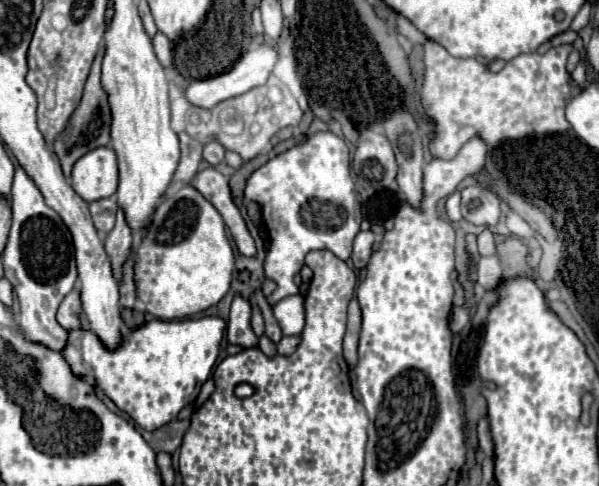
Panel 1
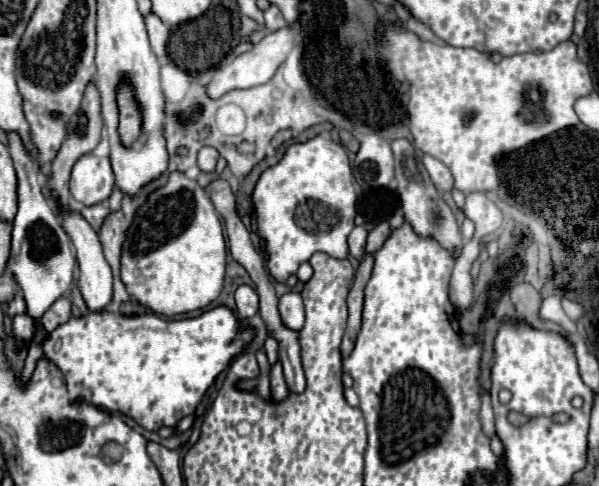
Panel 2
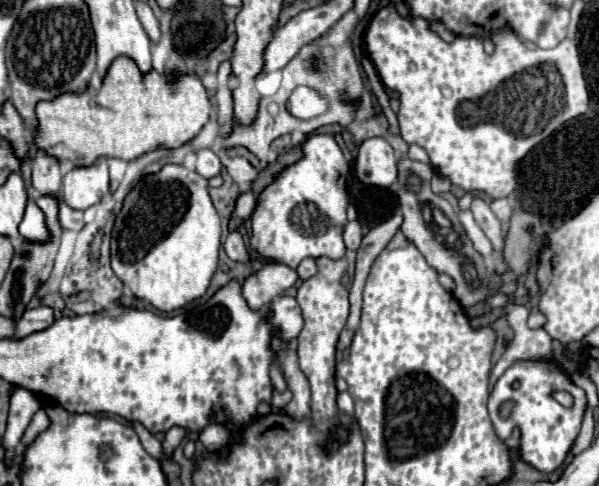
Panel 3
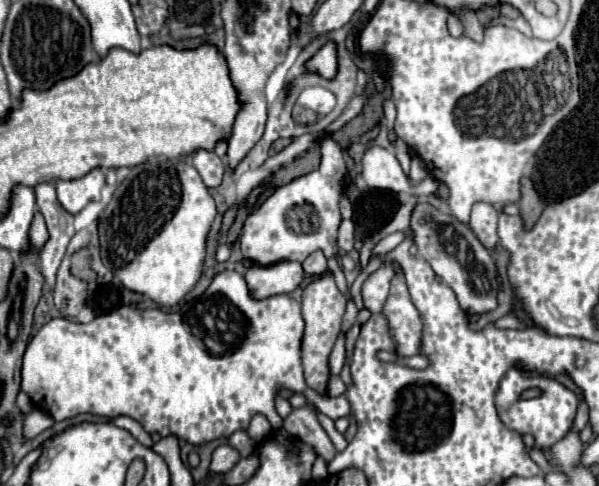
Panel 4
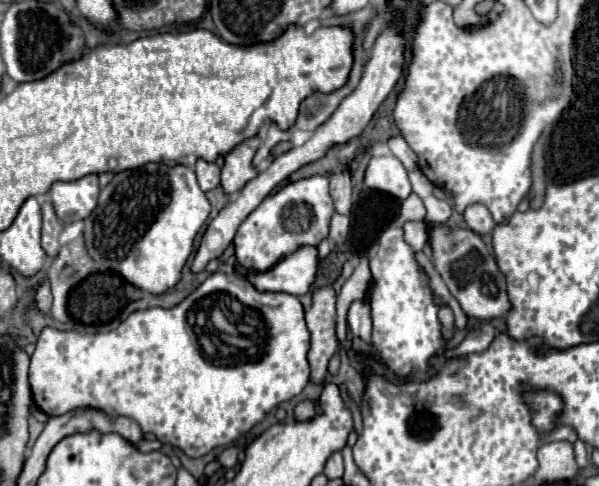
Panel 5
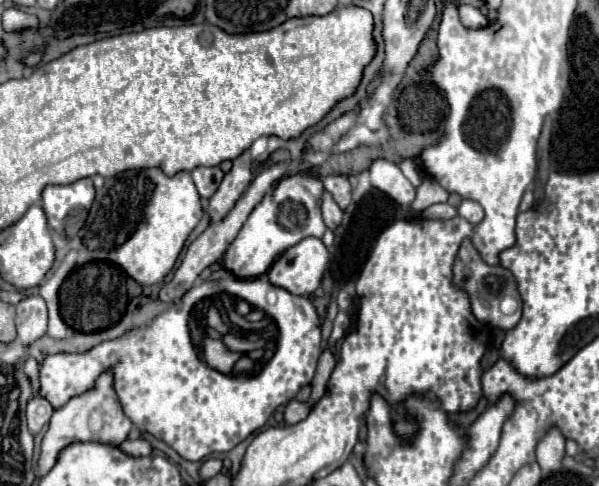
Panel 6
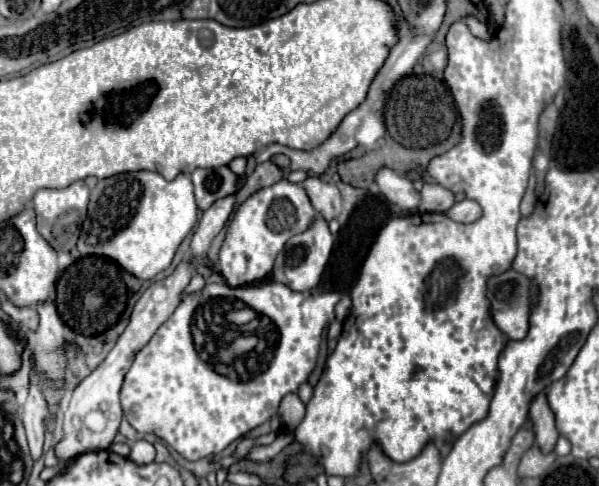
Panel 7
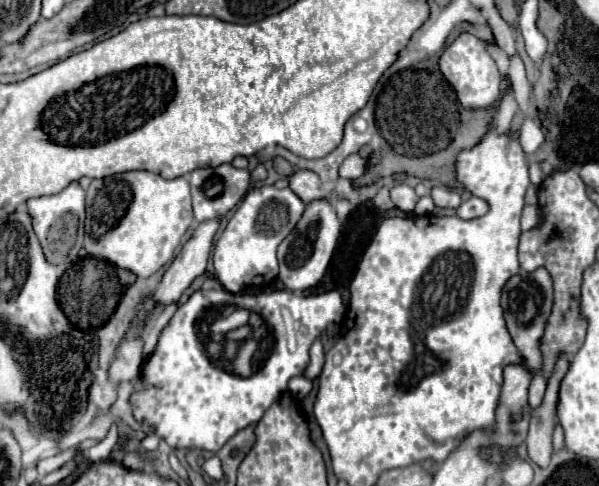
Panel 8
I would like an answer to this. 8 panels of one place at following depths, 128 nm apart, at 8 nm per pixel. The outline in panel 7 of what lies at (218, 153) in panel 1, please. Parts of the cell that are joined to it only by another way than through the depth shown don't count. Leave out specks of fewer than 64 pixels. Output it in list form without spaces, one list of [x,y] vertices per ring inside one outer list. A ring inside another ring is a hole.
[[[220,166],[212,170],[198,168],[192,172],[192,184],[194,184],[196,206],[200,210],[208,210],[216,200],[236,194],[242,188],[244,178],[234,174],[228,166]]]

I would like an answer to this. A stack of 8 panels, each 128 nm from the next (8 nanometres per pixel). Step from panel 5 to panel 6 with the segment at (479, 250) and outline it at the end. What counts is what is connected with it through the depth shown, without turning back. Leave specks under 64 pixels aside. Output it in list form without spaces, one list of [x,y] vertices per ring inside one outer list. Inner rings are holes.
[[[464,240],[462,248],[458,250],[458,256],[456,256],[456,262],[454,262],[454,284],[458,288],[464,288],[470,294],[472,312],[480,322],[484,322],[484,324],[488,324],[492,328],[500,328],[500,330],[512,330],[520,322],[520,318],[522,318],[522,308],[520,306],[512,314],[504,314],[500,310],[500,302],[506,296],[514,298],[518,304],[522,302],[520,294],[518,294],[518,288],[516,288],[514,274],[510,270],[502,268],[502,266],[484,264],[480,254],[476,252],[476,248],[470,244],[470,240]]]

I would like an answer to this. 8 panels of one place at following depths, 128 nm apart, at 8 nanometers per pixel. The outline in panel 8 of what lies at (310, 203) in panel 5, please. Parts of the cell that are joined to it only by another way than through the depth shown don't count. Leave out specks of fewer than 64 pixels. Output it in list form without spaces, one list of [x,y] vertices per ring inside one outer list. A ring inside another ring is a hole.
[[[262,186],[250,190],[244,200],[238,204],[234,216],[228,220],[222,236],[218,238],[214,246],[214,270],[216,280],[232,294],[238,294],[250,286],[264,286],[270,284],[278,276],[278,260],[276,260],[276,248],[278,244],[290,234],[290,230],[296,226],[304,212],[304,202],[290,190],[290,188],[274,188],[274,186]]]

